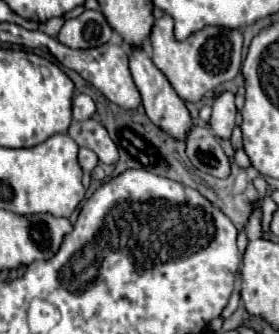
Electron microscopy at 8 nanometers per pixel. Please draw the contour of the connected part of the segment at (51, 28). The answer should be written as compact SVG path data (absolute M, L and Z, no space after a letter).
M63 17L52 18L47 22L40 23L39 29L50 36L57 36L61 27L63 26L65 19Z

